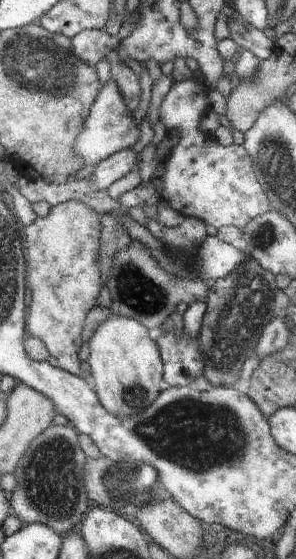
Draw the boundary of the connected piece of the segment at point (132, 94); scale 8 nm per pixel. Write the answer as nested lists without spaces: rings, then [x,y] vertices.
[[[116,49],[109,51],[106,57],[111,61],[111,76],[117,82],[127,109],[133,113],[138,107],[142,95],[139,78],[128,65],[126,66],[120,61]]]

